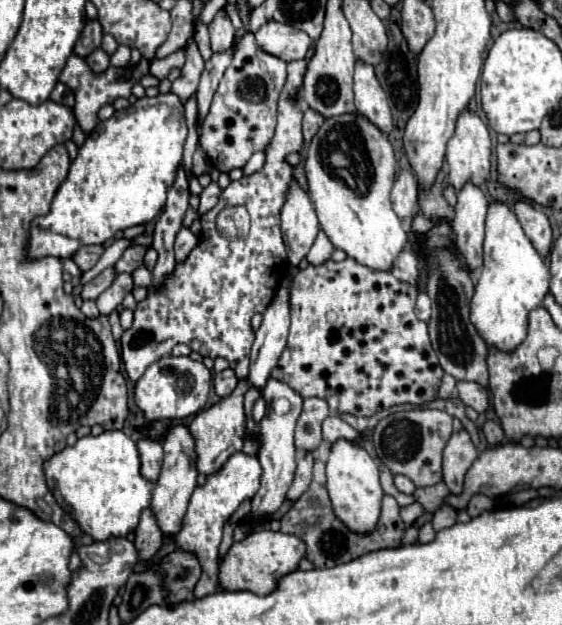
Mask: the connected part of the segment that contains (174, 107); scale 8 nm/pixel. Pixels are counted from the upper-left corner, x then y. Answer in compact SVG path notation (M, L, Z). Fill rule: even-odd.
M159 93L157 97L137 99L129 109L115 111L117 115L99 121L95 131L87 137L79 149L75 161L71 163L67 179L55 193L51 211L47 215L35 217L31 223L31 239L27 255L31 259L41 259L45 255L55 255L61 259L73 257L83 245L101 245L111 239L117 231L125 231L133 225L149 223L165 205L167 189L175 181L175 173L181 165L183 145L187 139L185 109L183 101L175 93Z

